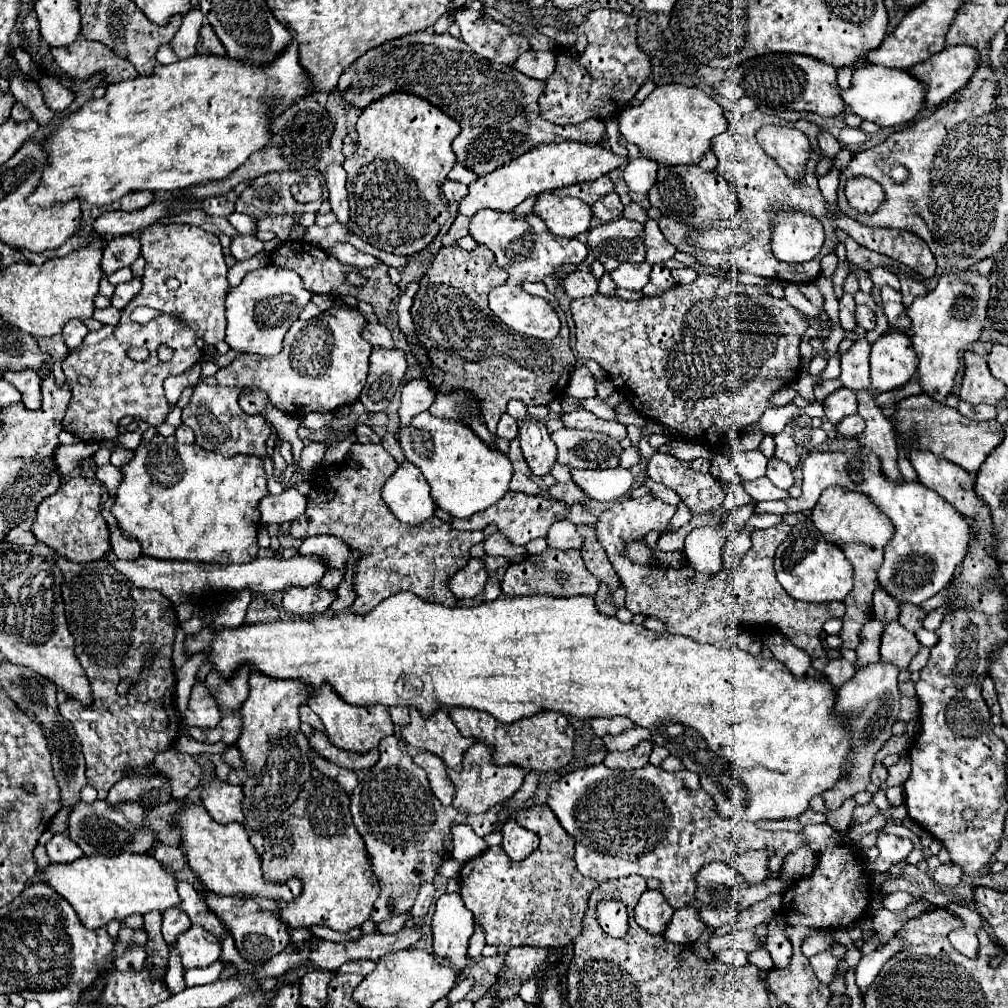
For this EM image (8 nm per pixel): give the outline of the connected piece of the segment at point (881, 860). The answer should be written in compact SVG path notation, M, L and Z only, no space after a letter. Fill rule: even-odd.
M881 834L877 838L879 858L871 864L872 871L888 871L895 862L907 860L909 852L913 850L913 842L909 838L899 838L893 834ZM874 865L874 867L872 866Z

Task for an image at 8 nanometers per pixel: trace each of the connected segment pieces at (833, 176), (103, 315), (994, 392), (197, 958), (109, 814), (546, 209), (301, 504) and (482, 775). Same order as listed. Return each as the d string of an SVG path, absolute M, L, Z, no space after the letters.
M831 168L829 170L829 174L825 174L825 176L821 176L819 178L819 188L821 188L821 194L823 194L823 198L825 198L825 202L827 202L827 206L829 206L829 210L833 212L833 214L837 214L839 210L837 210L837 184L839 184L839 174L841 174L841 170L839 168Z
M109 306L105 310L95 310L95 314L93 314L93 318L99 320L101 324L117 324L119 316L121 316L121 312L117 308L113 308L113 306Z
M965 352L965 376L959 398L969 404L991 404L997 406L1005 398L1005 384L993 378L987 368L987 360L975 352Z
M191 926L183 934L179 934L175 946L185 968L209 966L221 956L221 940L201 926Z
M95 800L93 804L79 802L69 814L69 838L83 850L83 854L93 856L117 856L127 852L145 854L153 846L153 832L143 828L141 820L145 812L137 802L125 802L117 806L109 806L105 800Z
M543 192L537 196L533 214L545 220L551 234L563 238L577 238L589 230L591 208L577 198L559 198L553 192Z
M289 488L279 496L265 496L259 502L263 524L293 522L297 516L305 512L305 508L307 508L307 498L295 488Z
M473 744L469 746L469 750L463 754L463 762L461 762L461 772L455 770L447 770L447 776L451 778L451 782L455 784L455 798L453 798L453 808L457 808L459 814L485 814L489 808L493 808L495 804L511 798L523 784L523 776L525 772L521 772L521 768L517 766L495 766L491 762L491 750L485 744Z

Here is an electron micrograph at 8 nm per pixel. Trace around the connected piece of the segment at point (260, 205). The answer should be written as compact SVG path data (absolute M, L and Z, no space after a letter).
M309 169L309 175L316 176L322 185L322 196L311 204L301 204L291 196L293 172L271 172L255 178L237 198L235 210L251 216L253 220L265 218L265 214L317 213L321 204L328 199L325 179L317 170Z

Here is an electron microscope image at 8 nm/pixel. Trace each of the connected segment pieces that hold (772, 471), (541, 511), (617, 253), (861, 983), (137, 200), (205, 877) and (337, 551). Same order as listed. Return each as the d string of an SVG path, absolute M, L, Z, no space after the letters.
M771 458L767 464L767 478L781 490L789 490L793 486L793 474L791 474L789 466L775 458Z
M507 492L497 504L493 504L491 508L473 514L473 518L467 520L459 520L459 518L451 518L449 524L455 530L483 530L489 524L495 524L499 528L499 532L505 534L505 538L515 544L515 546L525 546L529 540L539 538L539 536L547 536L549 528L553 522L559 520L559 516L565 516L569 512L569 508L553 498L543 498L543 496L527 496L523 492Z
M625 218L589 230L587 244L607 272L613 272L621 262L645 260L643 226Z
M891 938L881 950L873 950L861 958L861 962L857 964L857 986L861 994L871 986L881 966L887 962L889 954L895 954L899 948L901 948L901 938Z
M137 192L137 194L127 194L121 198L121 210L125 212L135 212L153 202L153 192Z
M189 804L183 806L175 816L175 826L181 830L181 844L185 848L187 864L207 890L219 896L259 894L269 900L281 898L285 902L291 902L301 894L301 882L297 878L283 884L273 884L263 878L261 860L249 842L247 830L241 824L219 824L205 812L201 804Z
M333 536L305 538L301 548L299 548L299 552L301 554L323 556L323 560L329 566L329 570L345 568L347 566L347 558L349 558L349 546L343 546L343 542L339 542L339 538L333 538Z

